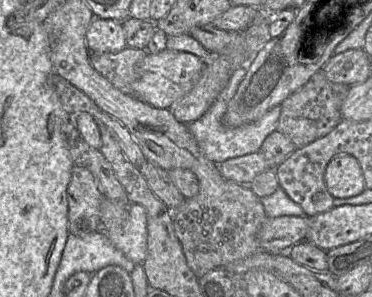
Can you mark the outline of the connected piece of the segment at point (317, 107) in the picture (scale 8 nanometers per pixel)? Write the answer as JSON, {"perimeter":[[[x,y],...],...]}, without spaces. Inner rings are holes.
{"perimeter":[[[323,70],[316,72],[301,88],[281,103],[277,131],[288,136],[296,148],[302,148],[330,133],[342,120],[341,106],[349,86],[331,82]]]}

